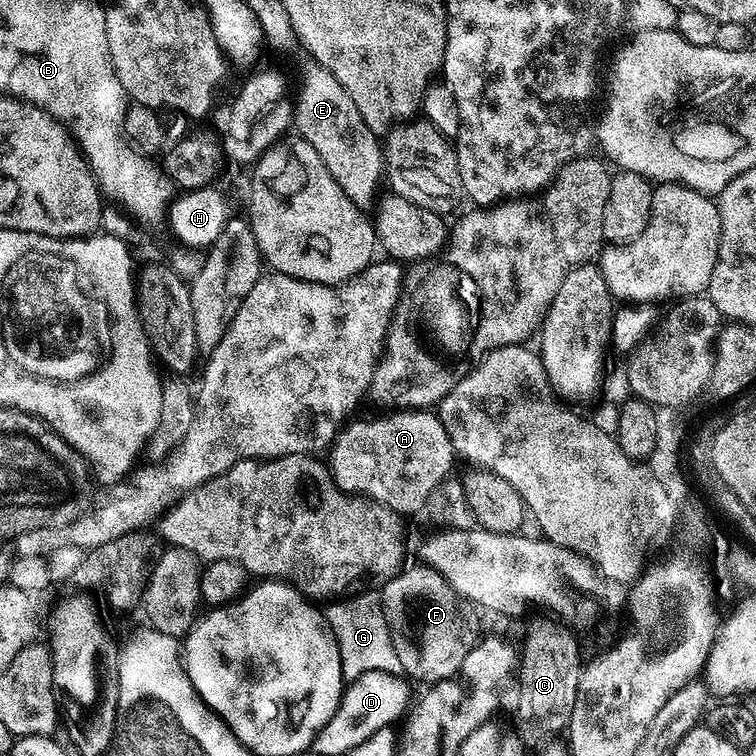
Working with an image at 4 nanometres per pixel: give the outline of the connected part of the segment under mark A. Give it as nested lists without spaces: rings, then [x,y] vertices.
[[[392,410],[387,414],[389,416],[376,416],[373,420],[353,419],[340,429],[340,433],[330,445],[332,457],[327,457],[326,460],[332,470],[332,481],[343,492],[367,496],[368,499],[376,500],[395,512],[423,513],[430,490],[434,490],[443,480],[449,479],[451,472],[448,471],[452,468],[452,460],[457,459],[456,451],[452,449],[450,438],[435,411]]]

